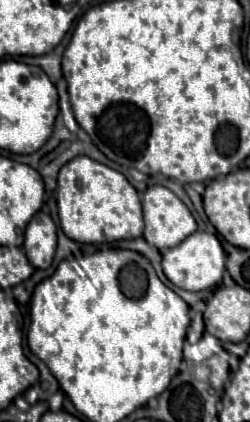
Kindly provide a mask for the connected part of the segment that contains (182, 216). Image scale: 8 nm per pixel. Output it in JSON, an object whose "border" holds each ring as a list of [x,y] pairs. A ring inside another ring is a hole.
{"border":[[[153,185],[143,195],[145,241],[159,251],[179,245],[197,231],[197,223],[185,203],[167,187]]]}

